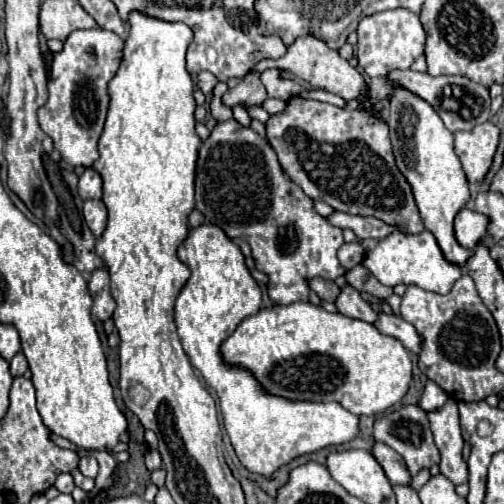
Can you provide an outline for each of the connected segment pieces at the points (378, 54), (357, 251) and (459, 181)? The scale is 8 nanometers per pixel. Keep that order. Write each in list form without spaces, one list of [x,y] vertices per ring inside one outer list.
[[[403,8],[377,12],[373,16],[365,16],[357,28],[359,42],[357,42],[357,58],[359,66],[373,78],[373,76],[387,76],[393,70],[407,70],[411,64],[423,56],[425,48],[425,30],[419,18],[413,12]]]
[[[345,243],[338,250],[337,256],[345,270],[351,270],[351,268],[361,264],[365,253],[366,251],[361,243]]]
[[[393,86],[391,90],[387,126],[389,126],[389,136],[397,158],[397,166],[413,188],[425,228],[435,236],[447,260],[463,266],[471,256],[471,250],[463,248],[455,240],[451,224],[453,224],[455,212],[459,212],[459,208],[467,204],[469,188],[467,188],[467,178],[463,176],[459,158],[455,156],[455,150],[453,150],[453,134],[445,128],[443,120],[431,108],[431,104],[427,104],[417,94],[401,86]]]

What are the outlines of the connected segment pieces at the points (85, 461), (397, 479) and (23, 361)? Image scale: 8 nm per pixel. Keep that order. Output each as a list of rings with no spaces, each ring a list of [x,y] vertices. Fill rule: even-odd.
[[[93,454],[83,456],[83,458],[79,460],[79,470],[81,470],[83,476],[87,476],[87,478],[95,478],[97,472],[99,472],[99,464],[97,464],[95,456],[93,456]]]
[[[377,442],[371,452],[377,458],[377,462],[383,466],[383,470],[385,470],[387,478],[391,480],[391,484],[401,484],[401,486],[411,484],[411,474],[405,466],[405,460],[393,448],[389,448],[383,442]]]
[[[19,352],[19,354],[9,362],[9,370],[11,370],[11,376],[23,376],[23,374],[29,370],[27,358]]]

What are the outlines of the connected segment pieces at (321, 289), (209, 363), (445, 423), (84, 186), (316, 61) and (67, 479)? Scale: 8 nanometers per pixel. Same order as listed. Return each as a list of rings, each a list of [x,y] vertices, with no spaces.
[[[317,278],[317,280],[311,280],[311,288],[317,292],[319,298],[323,298],[325,302],[335,302],[337,296],[339,296],[339,286],[331,280],[323,280],[323,278]]]
[[[203,224],[189,230],[187,240],[179,246],[179,260],[191,270],[191,276],[175,302],[177,332],[193,368],[201,372],[203,380],[219,396],[225,430],[239,462],[249,472],[271,478],[273,472],[297,456],[351,442],[359,434],[359,416],[345,410],[339,402],[287,400],[269,394],[249,370],[223,360],[221,344],[225,338],[261,308],[261,290],[251,278],[239,246],[221,228]]]
[[[449,398],[441,410],[429,412],[427,416],[431,422],[435,444],[441,454],[441,474],[445,474],[453,484],[465,484],[469,474],[467,462],[463,460],[463,436],[459,426],[457,402]]]
[[[87,168],[87,170],[79,176],[79,196],[81,196],[83,200],[101,198],[101,188],[103,188],[103,180],[101,180],[99,172],[95,172],[93,168]]]
[[[303,36],[299,40],[295,40],[285,56],[277,58],[277,60],[261,60],[253,70],[261,72],[261,70],[267,70],[267,68],[279,68],[279,70],[287,70],[291,74],[295,74],[297,78],[301,78],[303,82],[307,82],[311,88],[321,88],[325,92],[333,92],[337,96],[341,96],[343,100],[359,100],[361,102],[361,110],[379,118],[379,120],[385,120],[385,110],[375,110],[373,104],[369,102],[369,96],[367,96],[367,84],[365,84],[365,78],[361,76],[361,72],[357,68],[353,68],[347,60],[343,60],[339,56],[339,52],[331,52],[331,48],[327,48],[327,44],[323,44],[321,40],[315,40],[313,36]]]
[[[59,474],[57,476],[57,482],[55,482],[55,488],[63,494],[71,494],[75,484],[73,484],[73,476],[71,474]]]

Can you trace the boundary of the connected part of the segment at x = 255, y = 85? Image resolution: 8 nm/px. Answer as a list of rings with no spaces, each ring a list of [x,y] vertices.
[[[257,72],[247,74],[235,88],[227,90],[221,98],[221,102],[229,108],[235,108],[235,106],[241,106],[241,108],[261,106],[265,100],[267,100],[267,92],[265,92]]]

